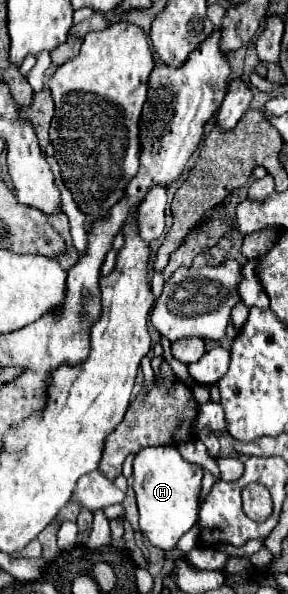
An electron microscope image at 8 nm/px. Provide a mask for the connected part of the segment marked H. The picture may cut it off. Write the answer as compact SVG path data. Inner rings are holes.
M173 445L145 447L137 453L133 461L133 489L139 505L139 527L151 545L169 551L197 523L201 479L201 467L185 461Z

